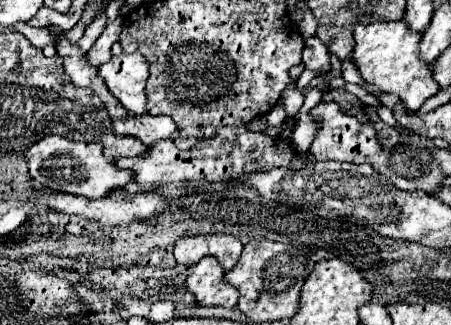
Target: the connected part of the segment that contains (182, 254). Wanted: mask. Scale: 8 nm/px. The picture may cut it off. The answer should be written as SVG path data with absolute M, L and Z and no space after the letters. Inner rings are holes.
M212 233L212 235L192 235L192 237L180 237L174 245L174 257L178 263L192 267L202 257L212 255L220 261L220 265L228 271L236 265L242 253L242 243L224 233Z

